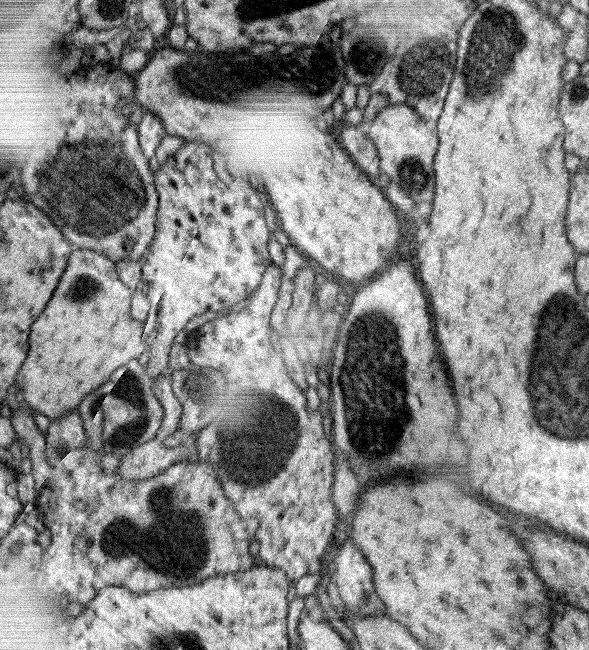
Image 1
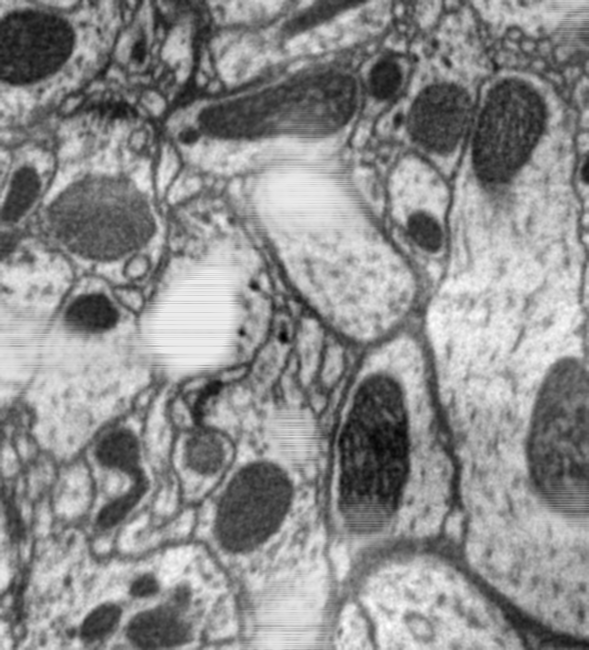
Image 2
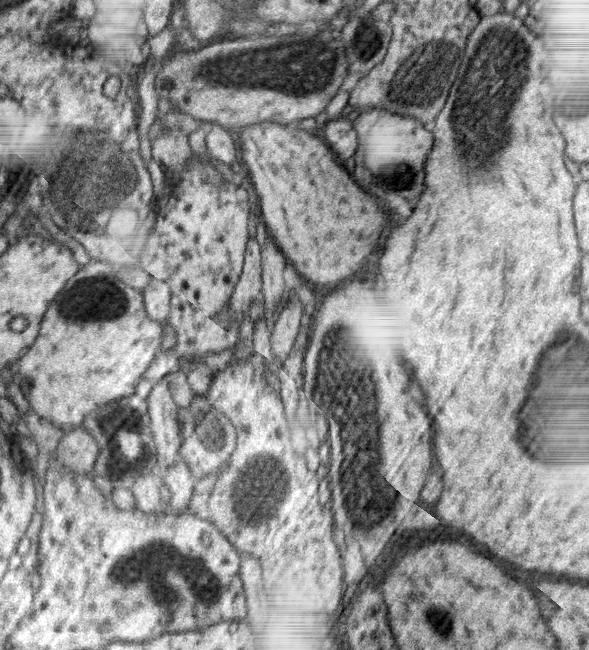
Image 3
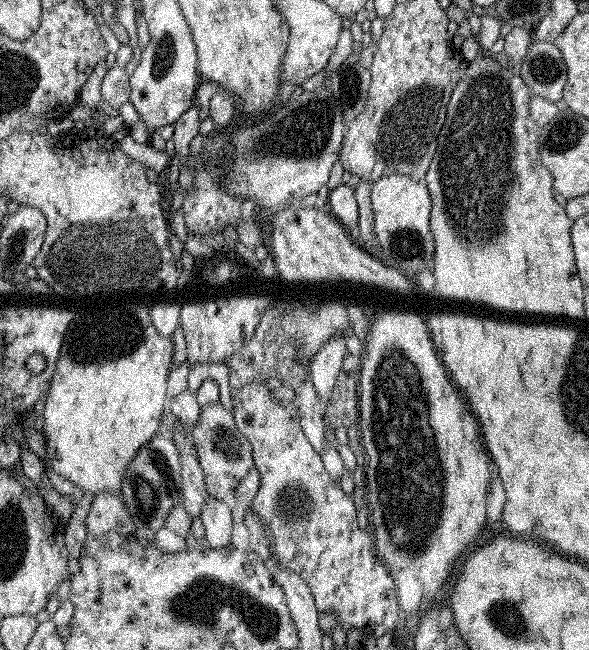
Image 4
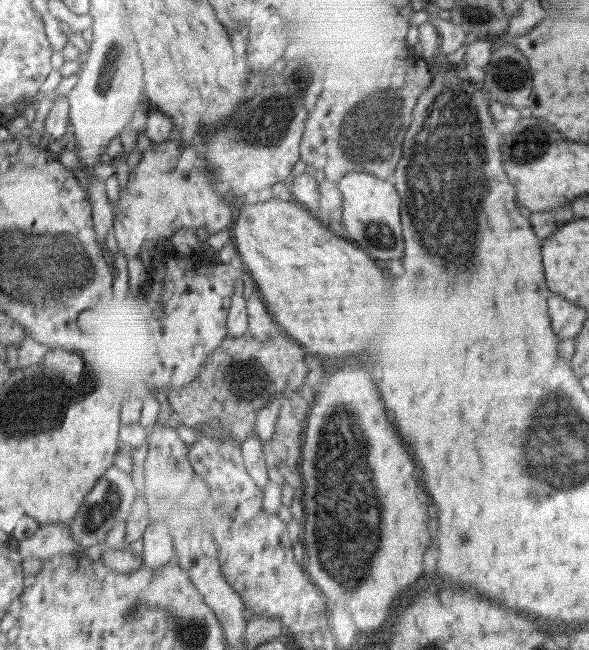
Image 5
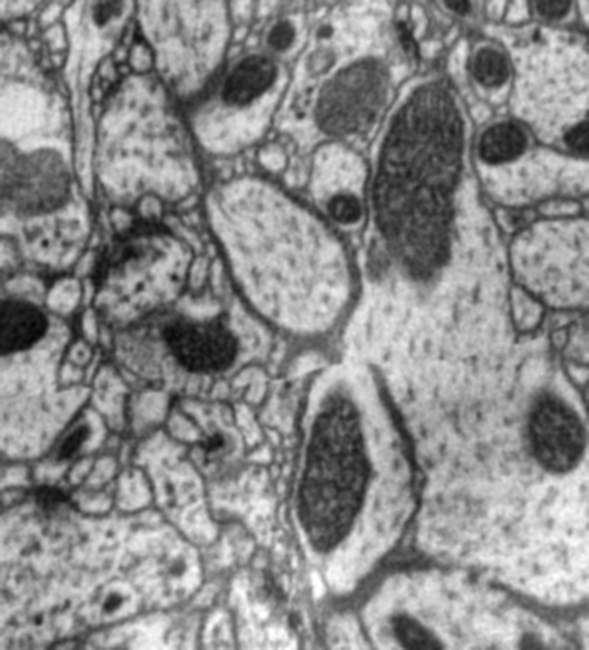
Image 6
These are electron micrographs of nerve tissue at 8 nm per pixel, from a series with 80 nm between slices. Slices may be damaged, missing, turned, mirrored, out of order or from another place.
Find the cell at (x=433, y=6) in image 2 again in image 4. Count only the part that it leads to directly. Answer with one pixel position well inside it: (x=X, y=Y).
(x=384, y=0)

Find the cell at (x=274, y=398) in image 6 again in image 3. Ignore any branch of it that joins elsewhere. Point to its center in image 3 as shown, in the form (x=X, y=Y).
(x=293, y=368)

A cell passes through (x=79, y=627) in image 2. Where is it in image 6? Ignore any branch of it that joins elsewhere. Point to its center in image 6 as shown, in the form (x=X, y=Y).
(x=47, y=575)

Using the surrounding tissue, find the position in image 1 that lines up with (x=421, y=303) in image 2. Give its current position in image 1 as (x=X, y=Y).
(x=409, y=247)

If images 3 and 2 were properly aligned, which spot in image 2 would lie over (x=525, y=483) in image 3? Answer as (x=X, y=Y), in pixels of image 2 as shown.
(x=545, y=537)

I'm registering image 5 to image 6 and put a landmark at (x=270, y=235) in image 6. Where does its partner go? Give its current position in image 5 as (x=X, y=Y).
(x=305, y=262)

